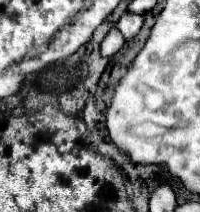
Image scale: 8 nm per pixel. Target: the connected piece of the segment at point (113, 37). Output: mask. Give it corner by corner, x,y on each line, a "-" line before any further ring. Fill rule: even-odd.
112,28
108,32
108,36
104,38
104,42
102,42
102,56
116,54
122,48
122,44
124,44
124,36
116,28

